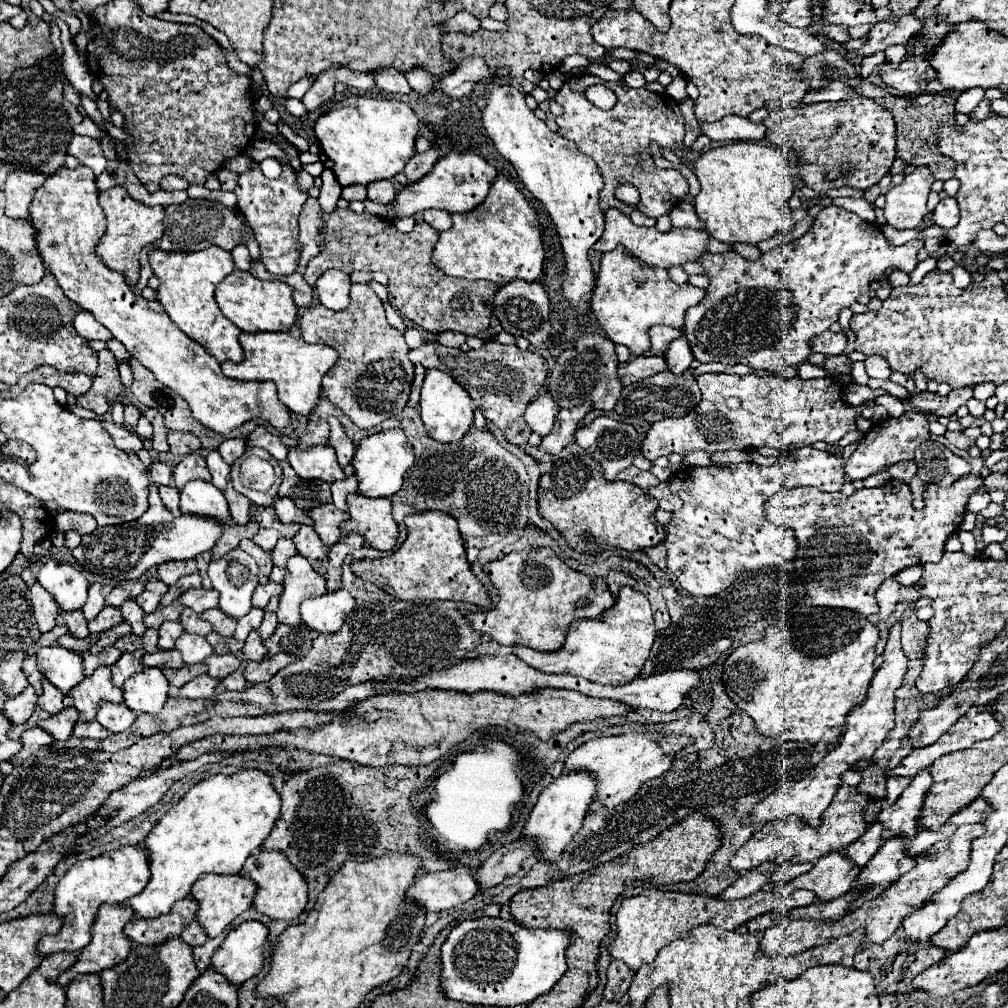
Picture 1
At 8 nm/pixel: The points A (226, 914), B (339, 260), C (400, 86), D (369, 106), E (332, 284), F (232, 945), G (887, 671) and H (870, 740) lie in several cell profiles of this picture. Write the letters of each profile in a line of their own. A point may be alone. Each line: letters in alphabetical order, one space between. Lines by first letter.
A
B
C
D
E
F
G H

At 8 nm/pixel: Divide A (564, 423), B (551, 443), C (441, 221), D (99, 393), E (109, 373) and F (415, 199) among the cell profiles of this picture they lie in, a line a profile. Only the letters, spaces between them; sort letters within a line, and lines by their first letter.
A B
C
D E
F

